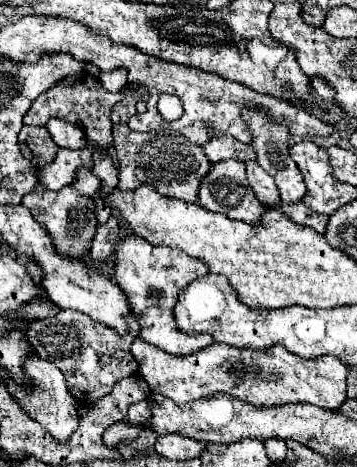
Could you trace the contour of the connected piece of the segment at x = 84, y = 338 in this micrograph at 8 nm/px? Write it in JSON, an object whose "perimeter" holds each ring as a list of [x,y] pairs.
{"perimeter":[[[63,310],[51,318],[43,318],[35,324],[31,324],[27,338],[33,346],[33,350],[43,360],[47,358],[47,360],[55,362],[55,366],[59,366],[59,370],[63,372],[63,376],[67,380],[69,392],[75,396],[75,400],[85,406],[91,406],[99,398],[107,396],[115,382],[119,382],[121,378],[133,376],[137,372],[137,364],[135,364],[133,356],[129,354],[131,340],[139,334],[137,320],[139,318],[135,314],[127,316],[129,334],[121,338],[113,328],[105,328],[103,324],[93,322],[87,314],[79,314],[75,310]]]}

